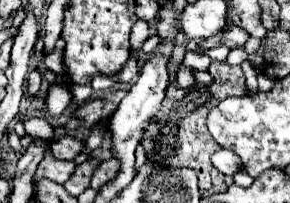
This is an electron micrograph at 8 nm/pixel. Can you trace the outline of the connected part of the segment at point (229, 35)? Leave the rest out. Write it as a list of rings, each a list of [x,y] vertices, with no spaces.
[[[234,26],[230,30],[224,30],[220,34],[214,34],[212,38],[208,38],[208,42],[200,44],[202,52],[206,52],[208,48],[214,48],[218,42],[224,42],[228,48],[242,48],[248,42],[250,34],[246,34],[246,30],[242,30],[240,26]]]

